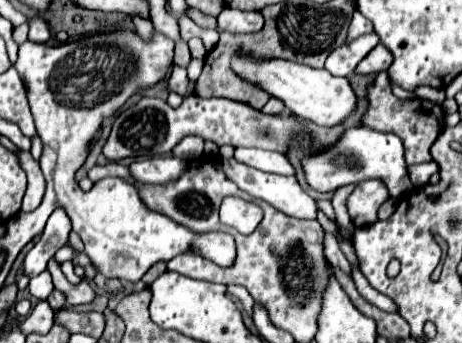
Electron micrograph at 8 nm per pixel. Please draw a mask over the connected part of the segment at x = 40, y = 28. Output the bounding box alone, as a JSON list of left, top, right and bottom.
[29,17,49,43]

